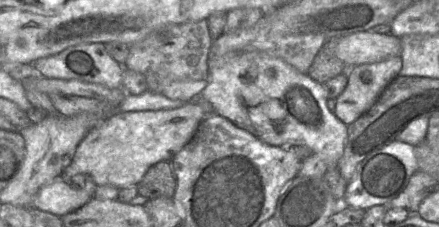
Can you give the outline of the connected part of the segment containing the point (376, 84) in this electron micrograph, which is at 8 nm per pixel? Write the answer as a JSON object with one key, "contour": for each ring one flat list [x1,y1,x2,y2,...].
{"contour":[[392,56,375,63,360,64,347,72,347,85,335,99,334,115,349,125,370,109,385,87,402,67,400,56]]}

